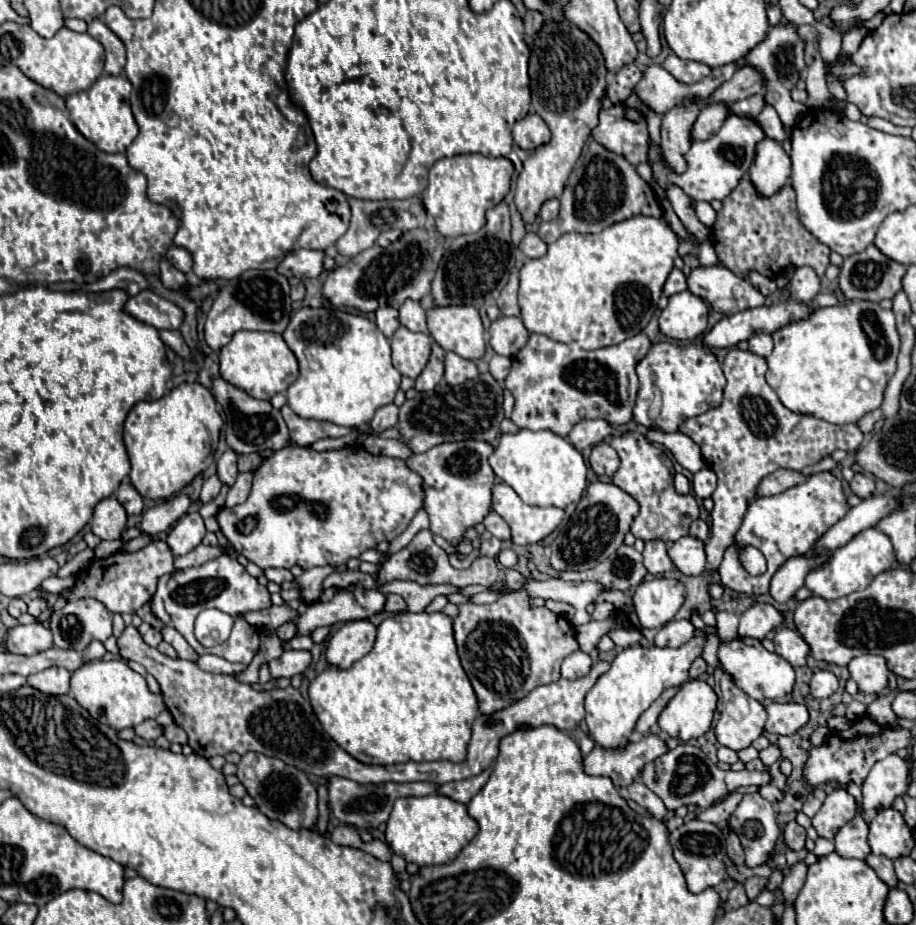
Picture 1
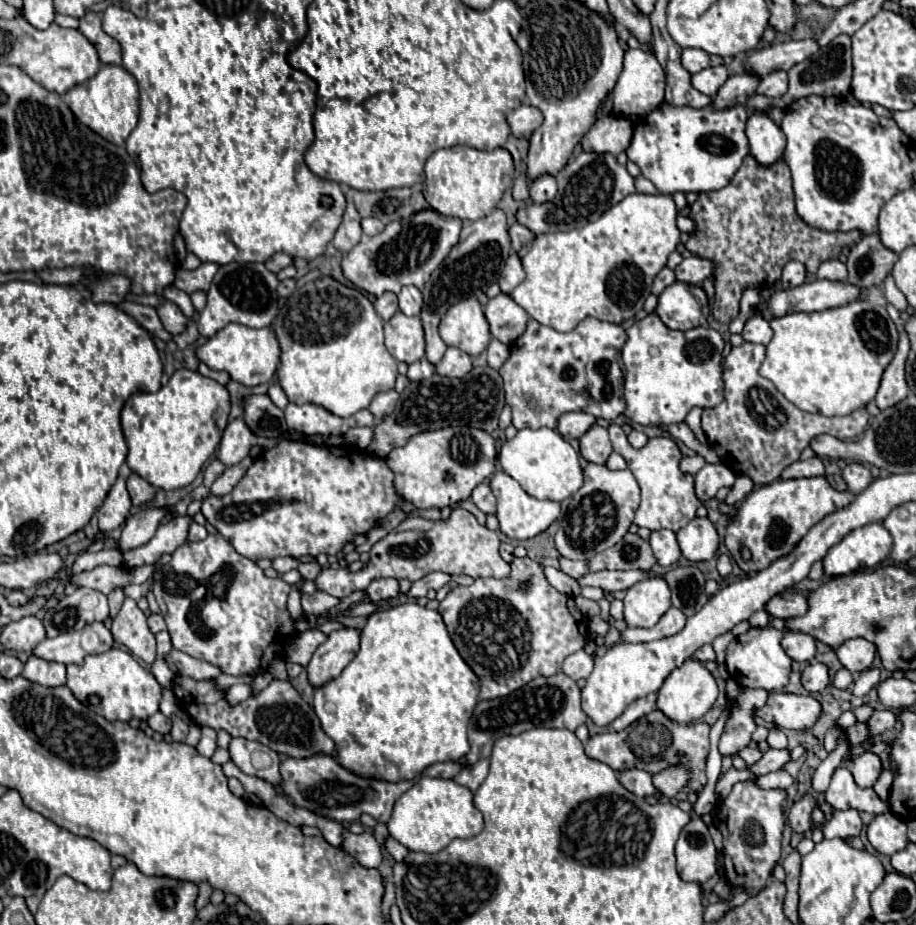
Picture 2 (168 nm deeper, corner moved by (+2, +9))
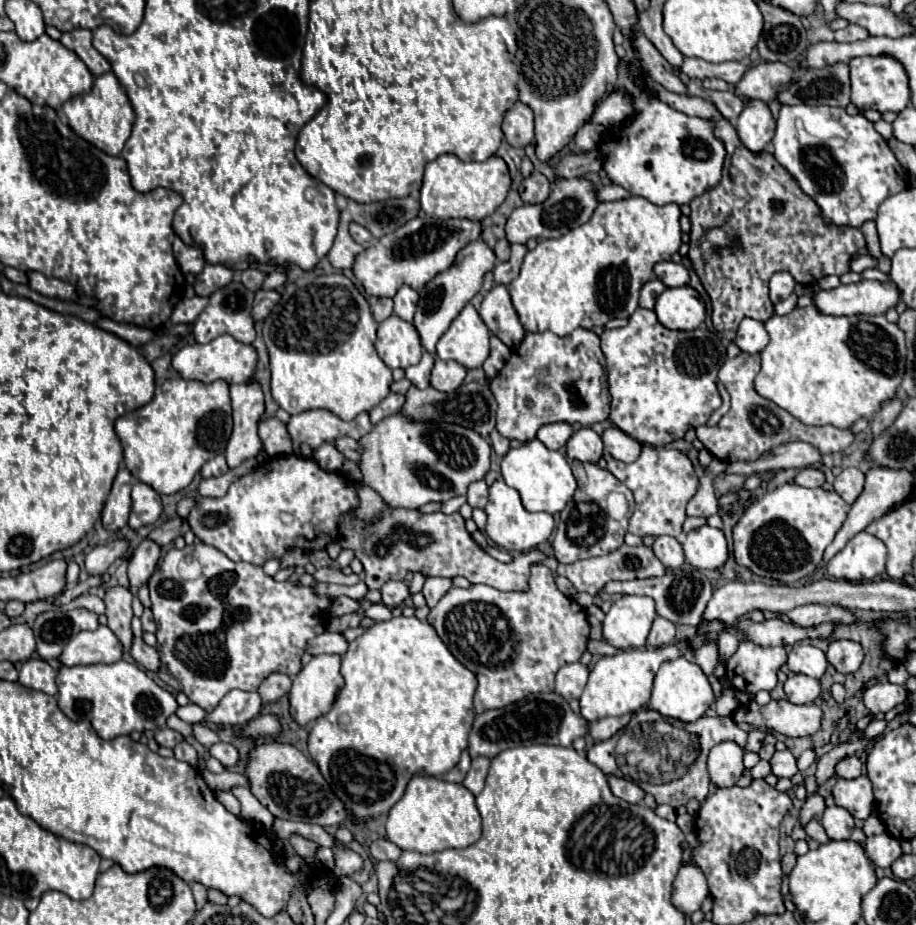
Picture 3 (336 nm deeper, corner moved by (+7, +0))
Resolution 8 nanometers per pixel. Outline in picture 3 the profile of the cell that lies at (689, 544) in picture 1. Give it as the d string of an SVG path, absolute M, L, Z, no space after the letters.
M702 526L688 532L682 546L686 560L700 570L720 568L728 560L728 542L724 532L718 528Z

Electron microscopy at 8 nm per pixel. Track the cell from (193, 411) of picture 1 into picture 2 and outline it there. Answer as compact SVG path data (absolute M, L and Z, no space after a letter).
M179 369L157 393L135 393L125 401L121 427L129 447L127 465L157 489L189 485L219 445L229 417L227 389L197 371Z

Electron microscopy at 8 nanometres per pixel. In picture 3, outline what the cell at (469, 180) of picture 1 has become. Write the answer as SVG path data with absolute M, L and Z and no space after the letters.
M444 154L426 164L424 184L420 190L420 204L426 216L432 218L470 218L484 220L504 202L510 190L508 166L500 156L492 156L484 162L462 162L454 154Z

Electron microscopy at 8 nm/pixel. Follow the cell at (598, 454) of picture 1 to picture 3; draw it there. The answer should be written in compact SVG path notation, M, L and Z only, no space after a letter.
M580 428L570 436L566 454L572 460L596 464L602 458L602 440L592 428Z

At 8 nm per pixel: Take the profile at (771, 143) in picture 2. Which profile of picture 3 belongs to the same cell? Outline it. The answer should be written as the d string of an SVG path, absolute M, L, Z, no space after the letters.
M746 100L746 106L736 122L736 130L748 150L762 152L774 138L776 120L766 102Z

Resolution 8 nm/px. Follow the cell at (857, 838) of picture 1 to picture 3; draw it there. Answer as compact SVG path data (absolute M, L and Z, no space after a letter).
M830 806L824 812L820 824L824 826L828 838L832 838L832 840L848 840L852 830L854 830L852 814L846 808L840 808L840 806Z

